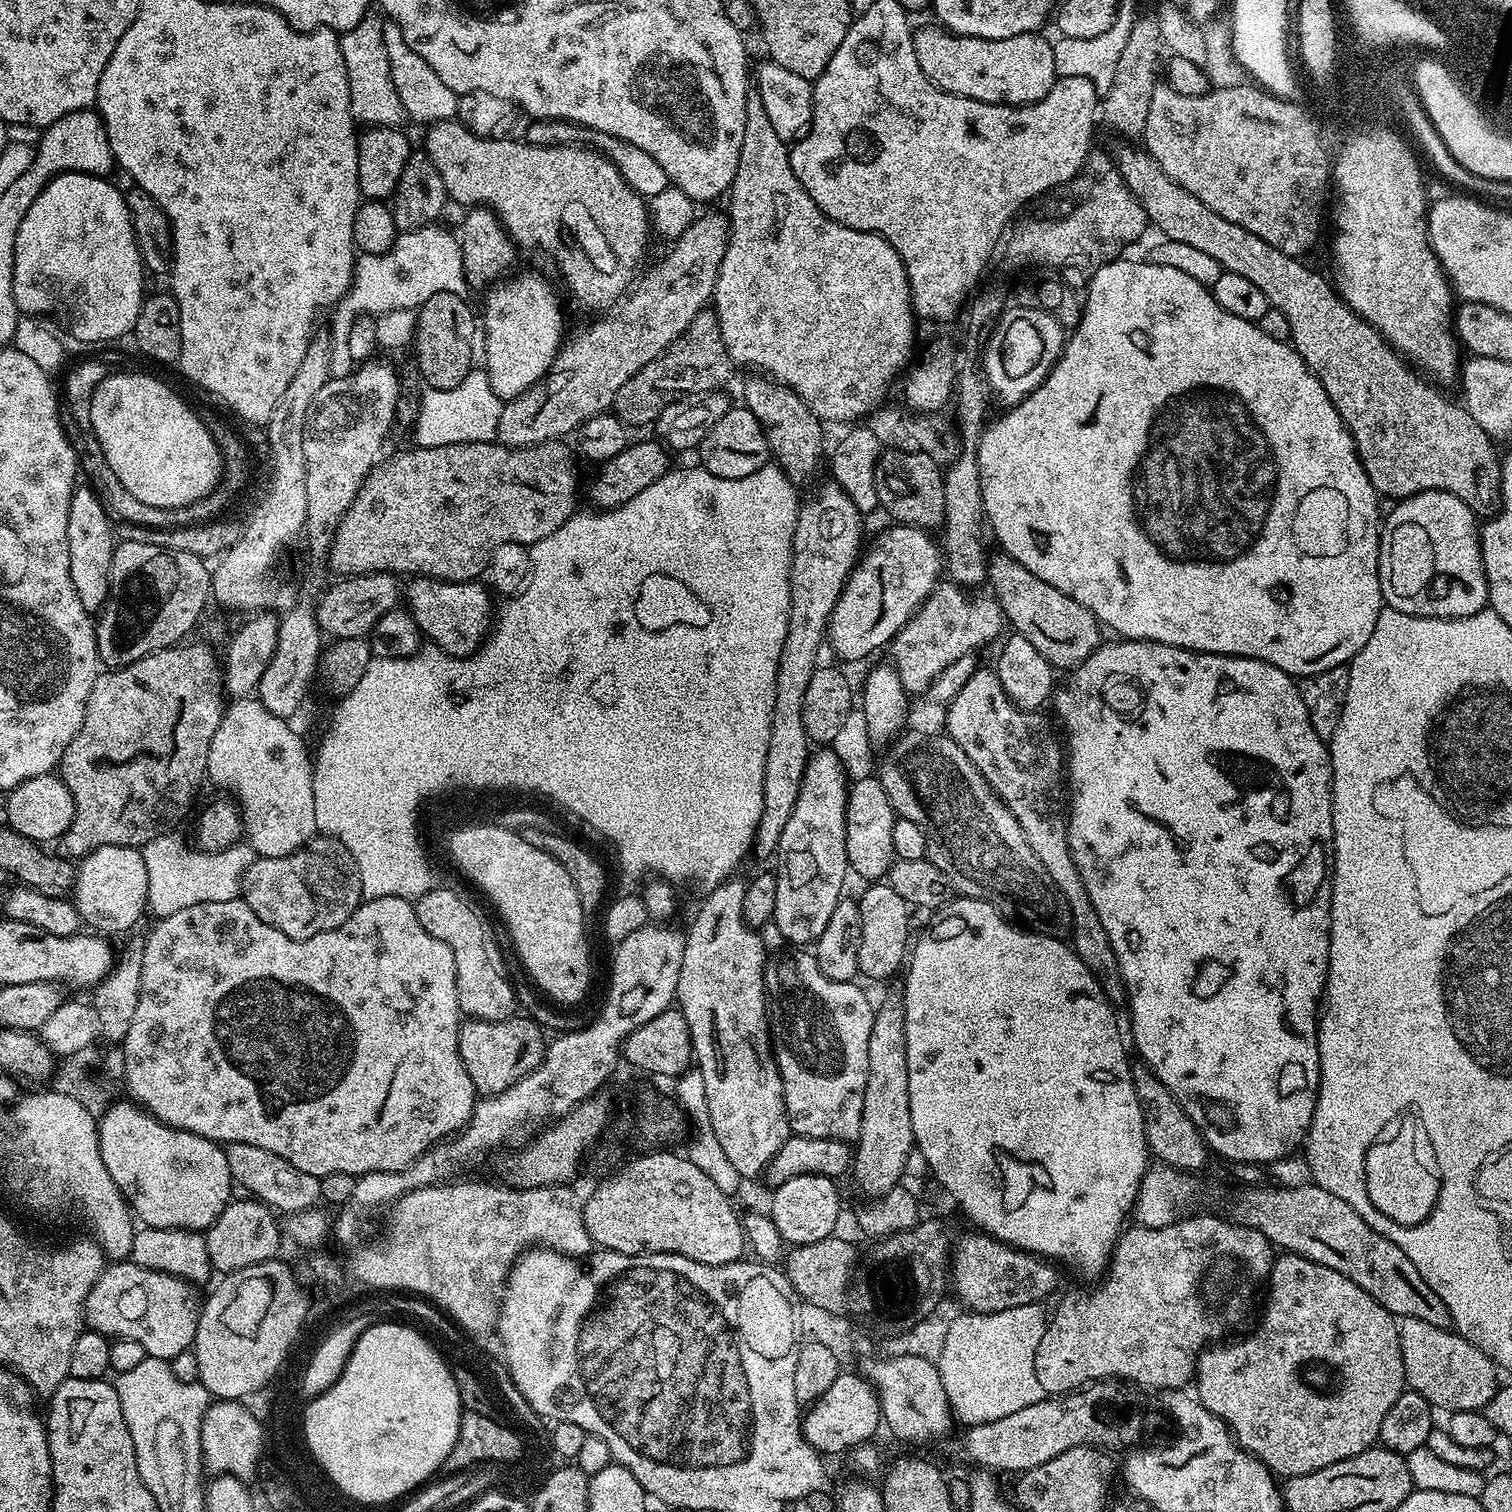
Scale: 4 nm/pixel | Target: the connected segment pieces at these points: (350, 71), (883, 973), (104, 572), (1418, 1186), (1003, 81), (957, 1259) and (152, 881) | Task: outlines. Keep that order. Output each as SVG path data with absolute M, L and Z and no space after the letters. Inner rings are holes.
M375 15L365 16L358 26L340 36L342 62L346 62L346 78L350 86L350 110L357 125L400 128L403 120L406 120L406 113L391 81L389 59L383 42L384 20Z
M872 882L861 896L858 896L860 918L862 922L862 942L858 945L859 975L869 976L872 980L888 980L896 971L905 967L906 957L910 952L910 936L908 940L908 912L910 906L887 882Z
M73 487L70 514L66 522L66 538L70 546L70 578L74 582L74 590L78 590L78 602L82 602L90 614L96 614L104 607L108 597L110 562L118 540L114 535L113 521L99 496L91 487L80 487Z
M1403 1140L1402 1146L1397 1142L1376 1148L1364 1165L1367 1193L1386 1214L1390 1214L1391 1221L1398 1222L1399 1225L1418 1225L1429 1216L1437 1202L1436 1182L1420 1166L1412 1166L1412 1160L1408 1158L1412 1158L1412 1148L1406 1140ZM1392 1154L1404 1160L1392 1160Z
M917 27L912 33L914 50L918 58L918 66L922 66L922 74L930 83L955 96L974 98L978 102L991 104L1033 104L1046 96L1058 79L1054 66L1053 41L1047 40L1040 32L1014 34L1014 38L974 38L973 36L959 36L946 28Z
M987 1234L975 1235L964 1236L961 1240L959 1237L950 1257L953 1270L952 1292L960 1304L965 1304L965 1309L973 1313L1004 1311L1010 1307L1044 1302L1055 1290L1056 1283L1060 1280L1055 1263L1049 1262L1045 1257L1014 1248L1011 1244L993 1240Z
M178 832L164 833L141 845L146 865L148 905L157 917L163 918L203 902L237 899L242 890L244 872L258 858L256 851L246 842L237 842L222 852L192 848Z

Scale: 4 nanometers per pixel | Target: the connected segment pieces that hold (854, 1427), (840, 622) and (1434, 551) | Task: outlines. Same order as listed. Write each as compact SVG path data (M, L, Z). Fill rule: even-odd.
M841 1371L840 1376L834 1378L834 1386L823 1392L803 1413L804 1437L808 1445L818 1453L829 1452L836 1456L839 1452L855 1450L873 1439L876 1423L881 1423L880 1399L876 1397L876 1389L863 1375L853 1372Z
M893 523L892 528L880 532L872 545L857 559L855 568L848 575L848 581L840 592L838 602L828 619L827 643L844 660L860 660L880 647L891 645L900 633L902 626L926 602L926 598L936 589L942 580L942 548L931 540L929 533L922 528L912 528L908 524Z
M1426 490L1397 502L1392 513L1383 517L1380 529L1380 589L1387 607L1411 616L1441 616L1443 620L1453 620L1485 611L1488 604L1488 579L1484 573L1484 563L1480 553L1480 528L1477 513L1472 512L1470 506L1466 506L1466 502L1462 502L1462 498L1454 498L1454 494L1442 490Z

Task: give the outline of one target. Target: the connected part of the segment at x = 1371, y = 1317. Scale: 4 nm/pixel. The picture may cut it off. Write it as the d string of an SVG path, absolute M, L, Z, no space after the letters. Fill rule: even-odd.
M1280 1254L1273 1259L1272 1270L1268 1274L1266 1281L1266 1289L1268 1288L1268 1301L1264 1304L1264 1313L1260 1316L1260 1325L1253 1330L1252 1336L1248 1336L1245 1340L1240 1340L1237 1344L1228 1344L1225 1348L1216 1348L1220 1346L1208 1346L1197 1355L1196 1358L1196 1374L1194 1377L1195 1395L1206 1406L1206 1410L1210 1410L1210 1414L1214 1414L1219 1420L1223 1420L1228 1425L1232 1436L1236 1439L1236 1443L1240 1447L1245 1448L1251 1456L1262 1461L1273 1474L1280 1478L1290 1476L1301 1476L1302 1474L1314 1474L1318 1470L1322 1470L1326 1466L1330 1466L1334 1462L1342 1462L1346 1458L1354 1458L1354 1454L1362 1454L1367 1448L1373 1447L1380 1439L1380 1431L1382 1430L1382 1418L1386 1418L1386 1413L1390 1410L1390 1406L1394 1406L1394 1402L1398 1402L1398 1398L1406 1390L1406 1381L1404 1378L1404 1363L1402 1362L1402 1346L1400 1345L1400 1330L1398 1327L1397 1317L1382 1307L1376 1299L1370 1294L1366 1294L1366 1290L1362 1290L1362 1286L1354 1286L1354 1282L1350 1282L1350 1278L1345 1278L1343 1274L1338 1274L1338 1270L1330 1270L1330 1266L1322 1266L1313 1260L1307 1260L1301 1256L1291 1254Z

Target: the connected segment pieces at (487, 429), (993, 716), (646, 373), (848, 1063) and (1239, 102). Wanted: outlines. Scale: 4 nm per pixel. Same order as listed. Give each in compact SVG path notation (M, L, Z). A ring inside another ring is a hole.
M473 368L458 386L440 391L437 388L425 389L417 405L413 423L415 443L419 447L454 445L458 442L495 441L498 421L504 402L494 394L488 373L482 368Z
M977 667L976 673L958 690L952 703L947 705L947 735L978 766L989 786L996 791L1000 801L1014 814L1030 842L1030 850L1038 854L1038 862L1046 866L1050 878L1066 898L1072 915L1070 943L1082 962L1096 975L1100 989L1116 1006L1126 1000L1124 979L1120 976L1118 958L1110 946L1106 926L1086 894L1086 886L1074 866L1068 846L1066 823L1066 752L1062 740L1052 733L1052 728L1040 717L1039 711L1023 712L1002 690L1002 682L991 667Z
M715 311L699 312L664 353L642 366L642 370L638 370L638 374L634 374L634 378L630 378L630 382L626 382L622 390L618 390L614 414L625 426L633 429L640 428L643 424L655 425L658 414L662 414L662 410L666 410L670 402L699 392L721 391L725 387L723 384L731 378L732 371L734 365L722 342Z
M788 950L780 952L777 956L769 955L764 966L764 989L768 995L768 1023L772 1037L772 1050L776 1058L776 1065L782 1078L784 1101L788 1111L788 1127L797 1136L810 1138L826 1138L827 1140L859 1141L862 1130L862 1098L866 1094L866 1074L868 1073L868 1043L870 1030L874 1026L874 1004L868 1001L868 996L859 988L856 982L834 982L822 974L815 955L808 950Z
M1166 82L1157 83L1157 86L1154 88L1154 93L1150 96L1150 105L1146 114L1146 126L1143 127L1142 130L1142 144L1145 148L1145 151L1148 155L1152 156L1156 162L1160 166L1162 166L1163 172L1166 174L1168 178L1172 181L1177 182L1178 185L1182 186L1184 190L1188 193L1192 194L1194 198L1198 198L1200 202L1205 203L1207 207L1212 210L1212 212L1218 214L1219 217L1225 218L1228 222L1234 222L1235 225L1242 226L1244 230L1250 231L1252 234L1258 235L1258 238L1262 238L1264 242L1269 242L1275 249L1282 250L1284 254L1287 256L1301 257L1305 255L1304 252L1308 251L1314 244L1314 242L1318 238L1318 230L1320 228L1320 206L1324 200L1324 196L1326 194L1326 189L1329 189L1330 182L1324 179L1324 170L1331 170L1331 168L1324 168L1324 158L1322 158L1322 152L1320 152L1320 146L1318 146L1318 142L1316 142L1316 136L1314 136L1314 126L1306 120L1306 116L1300 112L1300 104L1295 102L1290 102L1289 100L1284 100L1283 98L1278 98L1273 94L1269 94L1269 92L1263 90L1261 87L1257 85L1247 83L1240 86L1230 86L1230 87L1222 87L1209 89L1207 92L1200 96L1194 95L1184 95L1178 93L1172 87L1170 87Z

